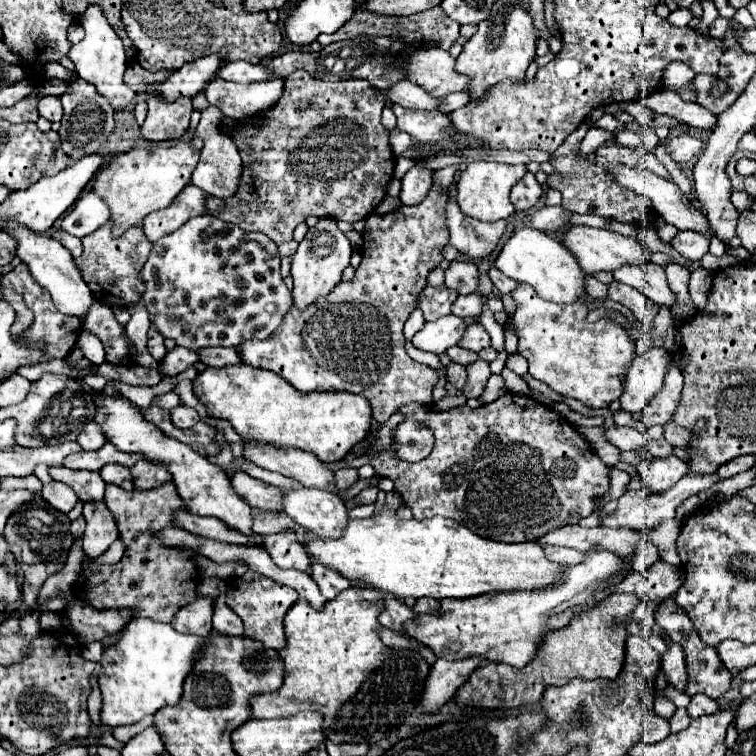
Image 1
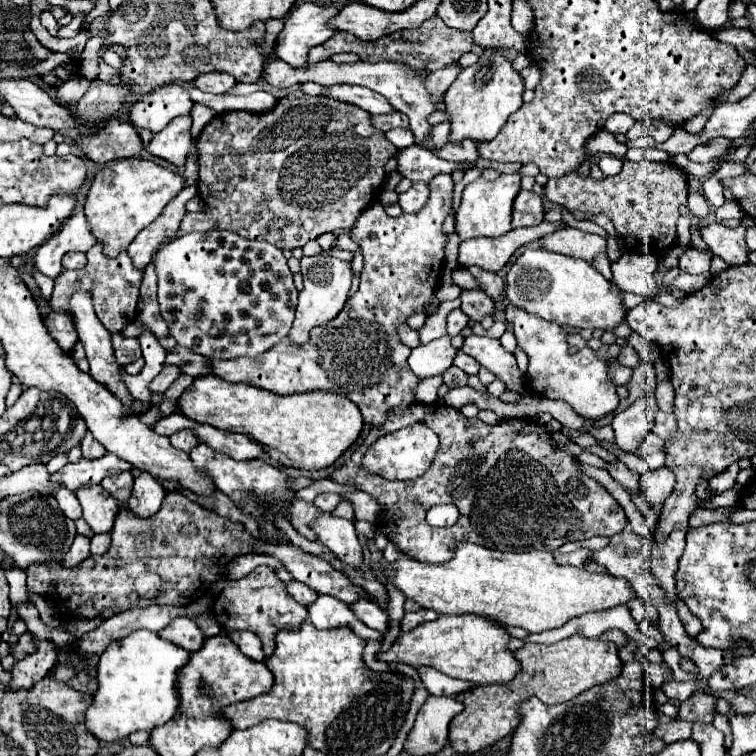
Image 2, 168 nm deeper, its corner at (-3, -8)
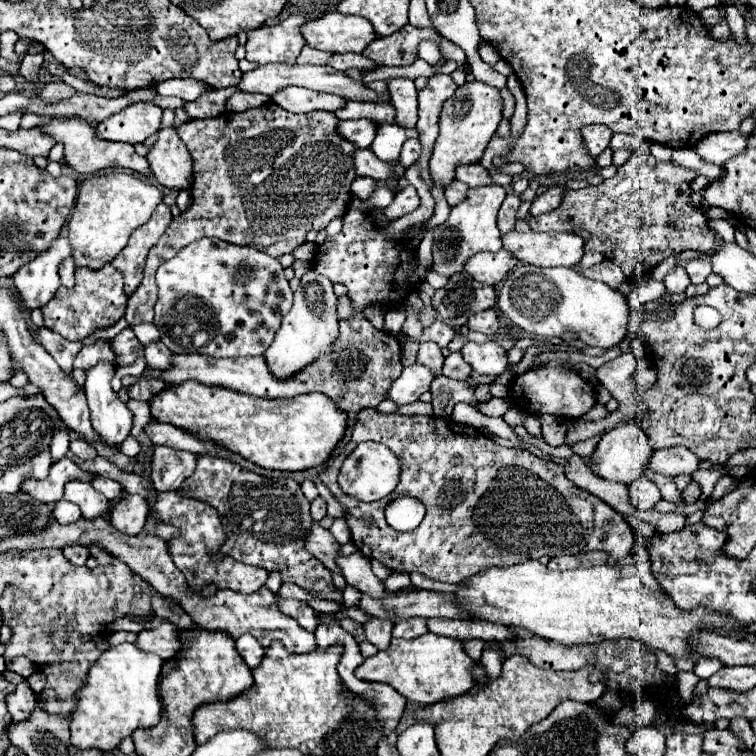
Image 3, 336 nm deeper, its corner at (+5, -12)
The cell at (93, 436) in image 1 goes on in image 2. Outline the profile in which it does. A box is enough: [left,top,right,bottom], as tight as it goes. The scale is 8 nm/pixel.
[80,432,106,458]

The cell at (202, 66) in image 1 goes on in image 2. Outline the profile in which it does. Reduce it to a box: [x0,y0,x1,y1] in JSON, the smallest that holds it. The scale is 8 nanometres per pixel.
[130,84,194,134]

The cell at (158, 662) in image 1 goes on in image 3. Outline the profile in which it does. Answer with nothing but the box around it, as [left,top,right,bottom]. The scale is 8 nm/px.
[72,642,164,750]

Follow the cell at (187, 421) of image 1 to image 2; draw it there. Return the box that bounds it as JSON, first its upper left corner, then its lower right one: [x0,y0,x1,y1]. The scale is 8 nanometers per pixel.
[170,430,198,454]

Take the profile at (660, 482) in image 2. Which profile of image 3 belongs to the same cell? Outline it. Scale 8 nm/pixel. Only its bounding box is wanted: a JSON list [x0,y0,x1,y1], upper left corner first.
[630,476,662,510]

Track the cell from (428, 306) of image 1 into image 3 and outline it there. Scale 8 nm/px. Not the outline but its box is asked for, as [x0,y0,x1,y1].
[418,342,444,376]

